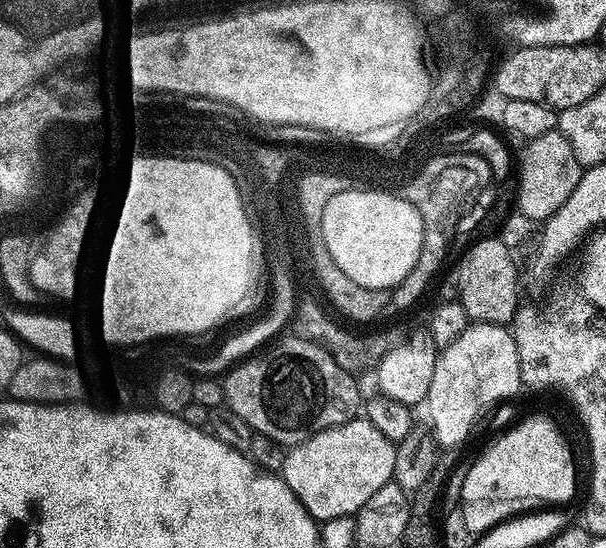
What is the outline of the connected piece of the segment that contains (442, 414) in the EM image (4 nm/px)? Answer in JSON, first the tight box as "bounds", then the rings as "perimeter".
{"bounds":[423,323,522,449],"perimeter":[[[470,323],[455,342],[440,349],[435,362],[435,374],[423,401],[433,423],[433,439],[442,449],[463,443],[484,408],[511,399],[522,388],[519,354],[512,331],[503,324]]]}

